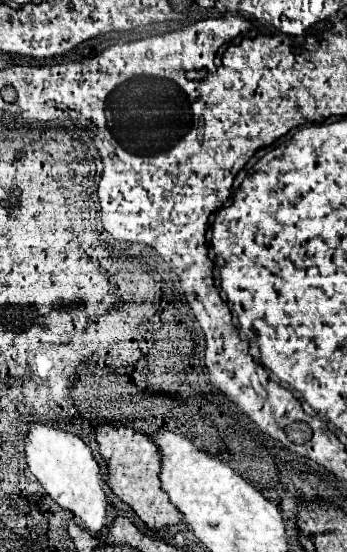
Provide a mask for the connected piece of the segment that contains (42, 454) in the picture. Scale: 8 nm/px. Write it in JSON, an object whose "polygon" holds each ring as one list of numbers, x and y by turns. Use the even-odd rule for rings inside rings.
{"polygon":[[34,421,28,425,24,451,30,471,42,483,46,493,62,509,68,509,74,517,78,517,84,523,86,531,98,535,108,527,106,517,110,511,110,501,106,499,106,491,100,487,102,471,92,449,78,435,56,429,50,423]]}

